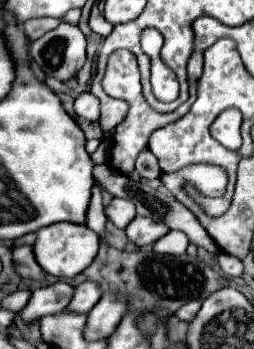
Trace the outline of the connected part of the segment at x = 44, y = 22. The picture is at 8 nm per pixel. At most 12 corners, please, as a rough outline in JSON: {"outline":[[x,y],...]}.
{"outline":[[52,17],[28,19],[24,31],[30,41],[52,31],[60,19]]}

